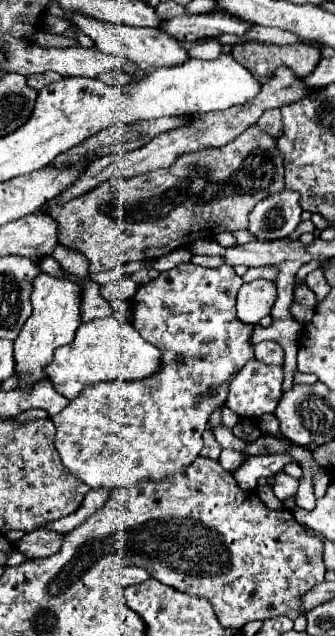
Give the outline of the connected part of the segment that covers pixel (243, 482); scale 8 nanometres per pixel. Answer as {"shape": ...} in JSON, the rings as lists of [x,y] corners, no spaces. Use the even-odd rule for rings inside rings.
{"shape":[[[287,452],[267,454],[267,456],[249,456],[247,462],[233,476],[239,488],[249,492],[249,490],[255,490],[259,478],[267,478],[267,476],[273,476],[275,472],[283,472],[285,464],[289,462],[297,462],[297,460],[291,458]]]}

